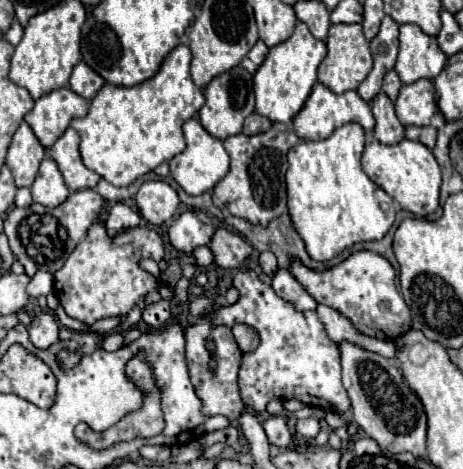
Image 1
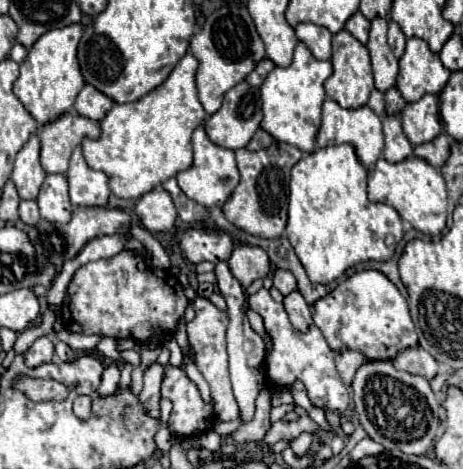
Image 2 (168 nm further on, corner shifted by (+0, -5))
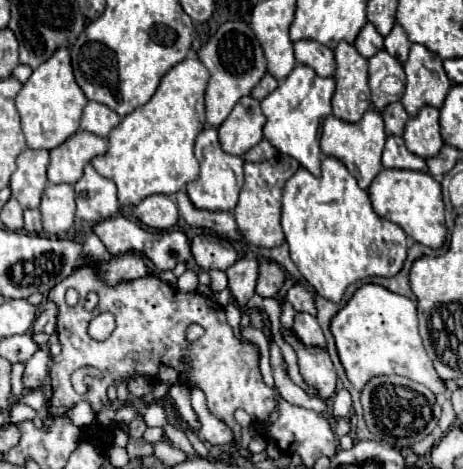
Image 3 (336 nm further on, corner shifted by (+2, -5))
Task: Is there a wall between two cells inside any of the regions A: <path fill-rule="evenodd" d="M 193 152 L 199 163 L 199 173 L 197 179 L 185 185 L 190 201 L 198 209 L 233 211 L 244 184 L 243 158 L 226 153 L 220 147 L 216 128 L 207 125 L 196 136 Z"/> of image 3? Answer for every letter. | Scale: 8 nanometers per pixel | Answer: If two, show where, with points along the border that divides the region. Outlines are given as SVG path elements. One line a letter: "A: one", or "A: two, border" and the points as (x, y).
A: one

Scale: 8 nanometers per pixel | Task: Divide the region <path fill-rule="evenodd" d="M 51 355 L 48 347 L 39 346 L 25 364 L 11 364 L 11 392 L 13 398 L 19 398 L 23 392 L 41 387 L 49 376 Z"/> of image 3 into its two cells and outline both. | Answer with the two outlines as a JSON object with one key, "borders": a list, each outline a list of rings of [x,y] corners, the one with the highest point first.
{"borders":[[[[39,346],[39,349],[25,361],[23,368],[23,386],[27,390],[41,387],[49,376],[49,368],[51,364],[51,355],[48,347]]],[[[11,364],[11,392],[13,398],[19,398],[26,390],[23,386],[23,368],[25,364]]]]}

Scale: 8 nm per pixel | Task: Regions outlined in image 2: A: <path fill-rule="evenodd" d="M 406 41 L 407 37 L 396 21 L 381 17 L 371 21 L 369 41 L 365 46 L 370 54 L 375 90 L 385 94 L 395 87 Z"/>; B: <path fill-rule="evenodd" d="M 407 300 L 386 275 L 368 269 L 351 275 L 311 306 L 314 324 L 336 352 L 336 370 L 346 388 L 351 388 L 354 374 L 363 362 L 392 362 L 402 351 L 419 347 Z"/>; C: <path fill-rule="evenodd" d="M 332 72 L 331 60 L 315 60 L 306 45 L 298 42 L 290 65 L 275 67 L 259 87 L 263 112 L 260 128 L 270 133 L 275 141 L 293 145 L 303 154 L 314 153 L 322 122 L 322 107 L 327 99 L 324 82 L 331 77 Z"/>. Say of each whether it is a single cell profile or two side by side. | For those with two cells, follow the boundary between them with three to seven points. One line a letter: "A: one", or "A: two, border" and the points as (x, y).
A: two, border (387, 20), (386, 42), (398, 59)
B: two, border (336, 353), (345, 349), (355, 350), (361, 354), (365, 361)
C: one

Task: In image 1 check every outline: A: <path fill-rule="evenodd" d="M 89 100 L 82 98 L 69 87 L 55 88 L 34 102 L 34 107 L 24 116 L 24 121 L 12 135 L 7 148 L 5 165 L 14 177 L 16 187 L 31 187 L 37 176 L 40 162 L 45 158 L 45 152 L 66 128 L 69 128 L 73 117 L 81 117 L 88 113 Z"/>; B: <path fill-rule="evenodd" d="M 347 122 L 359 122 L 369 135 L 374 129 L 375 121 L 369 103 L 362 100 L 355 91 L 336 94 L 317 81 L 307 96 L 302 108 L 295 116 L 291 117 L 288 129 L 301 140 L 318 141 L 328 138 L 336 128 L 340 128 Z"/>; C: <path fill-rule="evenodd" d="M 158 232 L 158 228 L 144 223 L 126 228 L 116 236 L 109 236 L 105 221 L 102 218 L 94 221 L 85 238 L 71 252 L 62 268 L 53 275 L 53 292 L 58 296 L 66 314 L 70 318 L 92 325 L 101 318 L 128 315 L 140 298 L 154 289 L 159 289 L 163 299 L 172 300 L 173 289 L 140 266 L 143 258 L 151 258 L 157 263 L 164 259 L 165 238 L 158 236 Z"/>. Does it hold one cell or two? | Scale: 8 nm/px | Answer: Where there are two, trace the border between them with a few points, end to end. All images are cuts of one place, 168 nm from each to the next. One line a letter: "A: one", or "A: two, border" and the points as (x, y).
A: two, border (24, 121), (29, 125), (39, 143), (45, 149)
B: one
C: one

